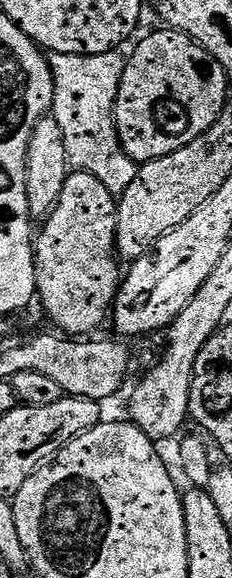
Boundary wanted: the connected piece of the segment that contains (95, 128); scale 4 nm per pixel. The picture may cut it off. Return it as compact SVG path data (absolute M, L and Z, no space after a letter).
M115 50L113 52L105 52L102 55L96 56L82 56L82 55L60 55L58 53L53 53L49 57L50 61L50 71L53 74L54 78L54 104L51 108L53 118L57 120L60 130L62 130L63 142L65 146L65 154L67 156L67 161L74 167L74 165L81 171L84 171L87 175L94 177L100 182L104 183L104 186L108 191L113 193L115 196L120 196L122 193L126 191L126 189L130 188L137 181L137 163L131 159L129 155L123 150L119 138L116 134L116 124L114 120L114 111L116 107L116 101L118 98L118 91L120 89L120 84L123 76L123 70L125 66L125 55L122 52Z

